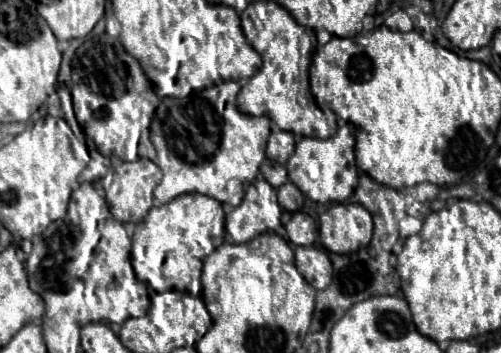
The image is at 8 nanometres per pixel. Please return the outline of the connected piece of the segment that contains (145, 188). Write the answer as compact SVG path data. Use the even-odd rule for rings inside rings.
M148 158L116 166L112 182L106 188L106 202L114 218L120 222L140 222L154 204L152 190L160 180L160 168Z

